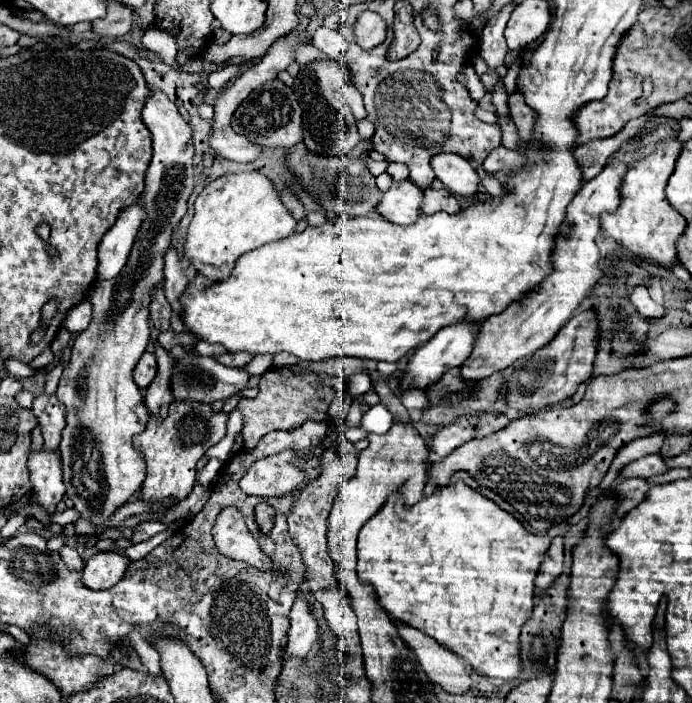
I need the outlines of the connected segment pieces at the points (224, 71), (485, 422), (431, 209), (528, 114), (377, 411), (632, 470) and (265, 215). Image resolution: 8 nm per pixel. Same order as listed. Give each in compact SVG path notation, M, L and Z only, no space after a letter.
M229 65L222 67L219 70L220 71L211 72L209 79L207 79L209 87L215 89L215 91L223 91L223 89L228 86L230 79L237 74L240 74L241 71L239 65Z
M483 413L483 415L479 417L475 429L479 429L479 435L483 437L483 435L491 435L491 433L507 427L509 421L511 421L509 417L499 415L499 413Z
M431 185L425 189L425 199L423 199L423 213L431 215L431 213L451 213L457 215L461 213L461 205L455 199L453 193L449 193L447 189L443 189L441 185Z
M515 89L515 91L509 95L509 111L511 111L511 119L513 119L513 123L515 123L517 131L519 131L519 137L521 137L523 141L531 141L537 115L535 115L535 111L525 103L523 93L521 93L519 89Z
M373 405L367 413L363 413L359 427L367 433L387 433L387 429L391 427L391 413L385 405Z
M661 453L645 455L621 469L621 477L653 477L667 471L667 459Z
M255 171L223 175L223 177L217 177L215 181L211 181L199 193L199 197L195 201L195 215L189 225L189 233L187 233L187 241L185 241L185 255L189 257L193 269L203 273L209 281L223 281L233 271L233 265L239 255L253 251L265 243L279 241L279 239L291 235L295 231L295 227L297 227L297 219L283 205L279 191L275 189L273 181L269 181L265 175L255 173Z

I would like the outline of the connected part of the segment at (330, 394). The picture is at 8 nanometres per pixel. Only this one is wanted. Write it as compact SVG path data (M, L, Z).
M287 367L269 369L259 383L259 395L255 399L243 399L239 403L239 411L243 413L243 437L245 449L253 449L257 441L277 429L291 431L303 425L303 421L313 419L321 421L327 417L329 403L337 393L345 391L345 379L331 377L331 375L317 375L317 373L303 373L295 375Z

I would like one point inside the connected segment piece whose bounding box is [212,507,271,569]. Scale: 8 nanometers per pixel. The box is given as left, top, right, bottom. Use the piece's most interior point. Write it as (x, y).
(232, 538)

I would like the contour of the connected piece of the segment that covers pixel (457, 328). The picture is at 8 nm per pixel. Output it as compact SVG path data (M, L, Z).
M459 321L459 323L443 327L431 341L427 341L423 347L419 347L417 353L411 357L411 361L405 369L405 375L401 379L403 387L417 385L417 387L425 389L431 381L437 381L447 369L461 367L469 359L477 337L479 337L479 323L477 321Z

